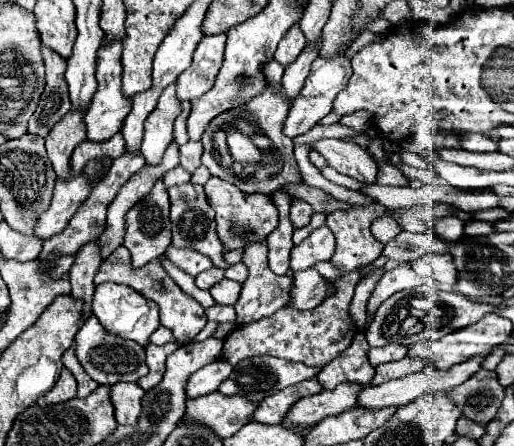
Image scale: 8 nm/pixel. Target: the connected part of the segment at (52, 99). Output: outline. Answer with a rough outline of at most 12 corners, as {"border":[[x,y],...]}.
{"border":[[44,45],[46,89],[28,133],[46,137],[72,107],[66,59]]}

